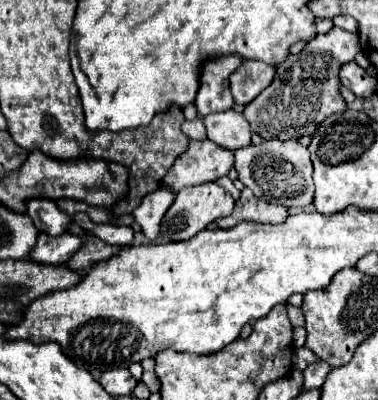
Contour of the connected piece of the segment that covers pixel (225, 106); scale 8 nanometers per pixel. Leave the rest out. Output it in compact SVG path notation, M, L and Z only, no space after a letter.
M216 56L202 62L200 90L196 96L198 116L230 110L234 100L228 88L228 76L242 64L240 56Z

